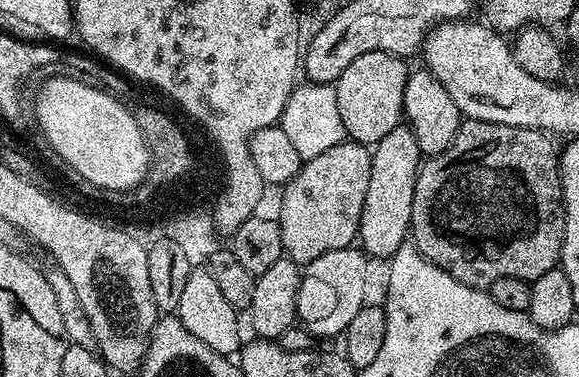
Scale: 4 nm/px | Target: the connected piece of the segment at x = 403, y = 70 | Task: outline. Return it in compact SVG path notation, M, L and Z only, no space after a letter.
M366 52L366 56L358 56L346 72L334 83L337 92L339 115L344 125L344 133L353 142L375 144L396 126L401 125L404 118L404 93L406 80L410 73L409 63L405 59L394 56L390 52Z

